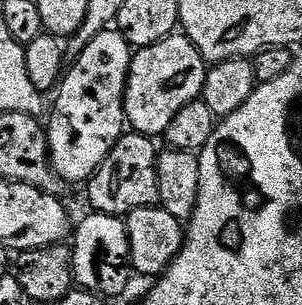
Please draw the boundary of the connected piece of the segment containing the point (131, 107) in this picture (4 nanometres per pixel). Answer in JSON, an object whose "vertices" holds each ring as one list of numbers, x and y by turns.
{"vertices":[[174,34,133,53,125,87,125,119,132,131,150,138,164,137,167,126,183,106,201,99,201,91,209,73,202,49,193,45,185,34]]}

